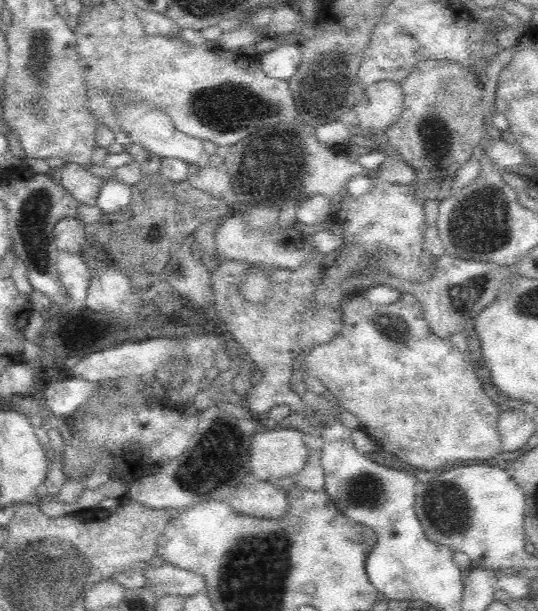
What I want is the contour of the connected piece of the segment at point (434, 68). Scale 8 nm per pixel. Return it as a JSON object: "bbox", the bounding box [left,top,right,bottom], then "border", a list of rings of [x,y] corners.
{"bbox":[378,60,486,200],"border":[[[428,60],[416,64],[408,78],[400,84],[404,92],[404,112],[402,118],[392,124],[378,140],[380,144],[390,144],[398,150],[398,158],[410,164],[418,178],[412,184],[412,194],[416,200],[442,200],[442,196],[452,196],[454,192],[454,178],[456,172],[470,160],[474,148],[480,146],[482,138],[486,136],[486,120],[484,120],[484,106],[482,106],[482,90],[484,84],[478,82],[476,70],[452,64],[450,60]]]}

